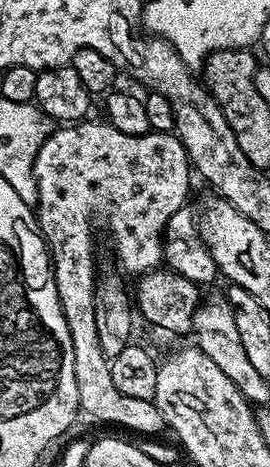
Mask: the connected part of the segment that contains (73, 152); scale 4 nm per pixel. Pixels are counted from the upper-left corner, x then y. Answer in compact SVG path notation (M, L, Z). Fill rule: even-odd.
M84 119L78 123L67 123L56 128L45 143L40 147L35 160L34 175L35 186L37 187L37 228L43 235L43 240L47 243L47 252L51 255L51 268L55 271L55 282L57 283L57 293L61 299L61 311L65 315L65 323L69 323L69 335L73 339L73 367L77 375L77 399L79 408L84 414L88 413L95 421L104 421L107 425L120 425L123 429L128 429L131 433L143 433L139 435L159 435L164 432L165 422L161 411L155 406L154 401L145 399L129 399L129 395L121 395L117 387L113 387L111 378L111 362L101 351L99 342L99 332L97 331L97 319L95 318L95 283L97 280L97 268L95 269L95 237L91 234L91 224L95 221L95 216L99 213L99 205L111 205L111 233L115 236L115 253L123 257L123 265L134 275L149 273L153 269L160 268L164 264L163 260L163 235L167 232L169 219L177 215L179 209L188 204L187 192L191 189L191 177L193 178L193 166L187 159L185 147L179 142L178 136L174 132L156 133L154 131L145 135L125 135L125 131L117 131L109 123L98 125L92 119Z

